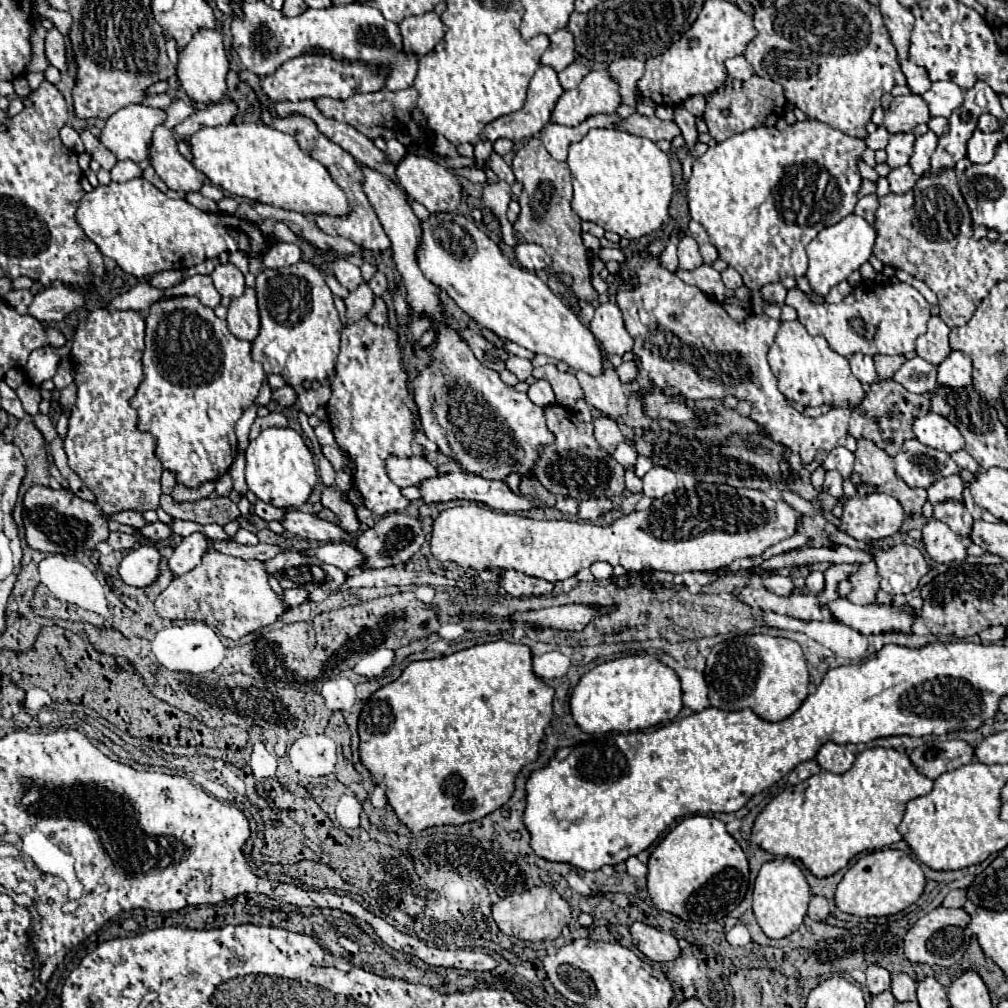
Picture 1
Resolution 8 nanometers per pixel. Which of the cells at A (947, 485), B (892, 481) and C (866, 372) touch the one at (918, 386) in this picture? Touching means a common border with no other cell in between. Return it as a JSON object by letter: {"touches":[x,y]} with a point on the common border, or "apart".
{"A":"apart","B":"apart","C":"apart"}

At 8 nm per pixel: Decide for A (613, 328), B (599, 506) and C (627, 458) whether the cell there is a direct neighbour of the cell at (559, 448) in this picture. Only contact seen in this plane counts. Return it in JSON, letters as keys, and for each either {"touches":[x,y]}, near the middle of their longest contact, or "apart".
{"A":"apart","B":{"touches":[597,498]},"C":{"touches":[618,462]}}

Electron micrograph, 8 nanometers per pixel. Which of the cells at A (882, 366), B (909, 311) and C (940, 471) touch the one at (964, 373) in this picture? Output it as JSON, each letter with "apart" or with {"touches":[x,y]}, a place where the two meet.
{"A":"apart","B":"apart","C":"apart"}

